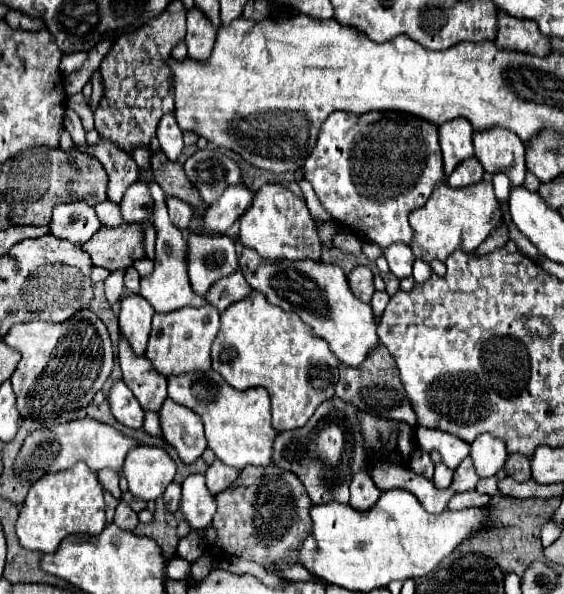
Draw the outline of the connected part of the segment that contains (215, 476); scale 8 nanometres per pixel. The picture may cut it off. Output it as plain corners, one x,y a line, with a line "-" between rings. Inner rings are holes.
218,458
210,464
210,468
206,470
206,486
208,490
218,496
220,492
224,492
236,478
238,478
238,470
236,468
230,468
230,466
224,466
224,462
220,462

